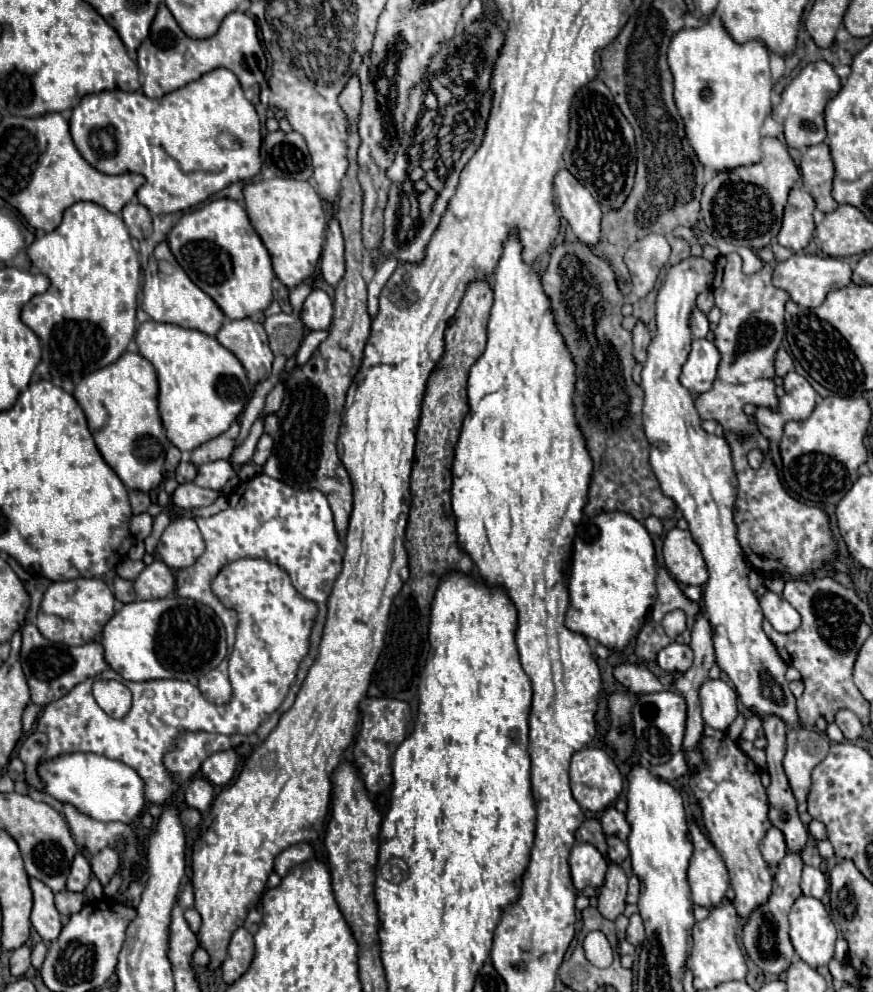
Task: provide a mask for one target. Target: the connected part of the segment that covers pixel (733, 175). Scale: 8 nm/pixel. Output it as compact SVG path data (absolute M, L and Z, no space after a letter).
M762 138L762 160L752 166L738 166L734 170L722 170L714 174L704 188L702 218L706 228L734 246L748 246L758 250L770 246L772 238L780 232L782 212L790 188L800 178L788 148L778 138Z

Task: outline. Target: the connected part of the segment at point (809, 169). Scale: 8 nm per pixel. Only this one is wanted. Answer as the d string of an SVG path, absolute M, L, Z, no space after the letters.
M816 144L802 150L800 160L802 182L804 188L812 194L816 208L820 212L832 212L838 208L838 202L830 196L832 178L834 178L834 164L830 158L830 148L826 144Z

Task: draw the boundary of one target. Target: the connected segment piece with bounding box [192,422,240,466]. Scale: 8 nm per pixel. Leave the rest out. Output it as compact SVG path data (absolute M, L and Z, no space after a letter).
M234 422L224 434L220 434L218 438L198 446L192 452L192 462L196 466L202 466L202 464L214 462L214 460L228 460L232 450L234 450L234 438L238 436L238 432L240 432L240 424Z

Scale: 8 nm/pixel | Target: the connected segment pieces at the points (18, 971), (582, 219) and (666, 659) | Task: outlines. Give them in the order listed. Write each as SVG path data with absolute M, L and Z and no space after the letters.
M20 946L10 956L10 972L12 976L22 976L30 968L30 948Z
M560 168L554 178L554 194L560 214L570 224L572 232L586 246L594 246L600 236L602 212L592 194L566 168Z
M672 642L670 646L666 646L658 652L656 660L658 660L660 668L664 668L668 672L686 672L692 666L692 658L694 658L694 652L690 650L688 644Z

